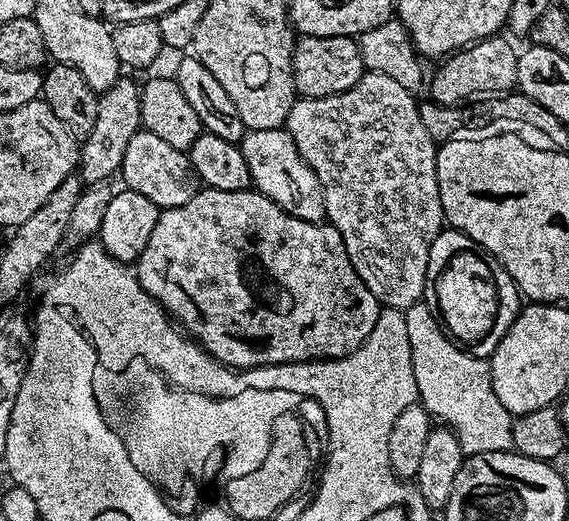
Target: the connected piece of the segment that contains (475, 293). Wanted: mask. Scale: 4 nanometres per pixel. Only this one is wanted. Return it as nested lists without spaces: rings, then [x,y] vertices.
[[[453,229],[443,230],[442,234],[436,237],[436,241],[432,241],[432,249],[428,253],[424,302],[437,316],[446,335],[467,355],[470,357],[493,355],[504,333],[508,333],[508,329],[514,324],[514,318],[519,313],[518,299],[520,300],[520,292],[512,281],[512,277],[479,243],[469,239],[461,231]]]

